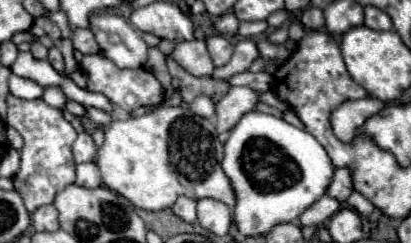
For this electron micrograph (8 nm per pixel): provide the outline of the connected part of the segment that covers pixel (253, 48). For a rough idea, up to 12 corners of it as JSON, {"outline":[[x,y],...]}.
{"outline":[[242,39],[232,59],[214,69],[216,79],[246,71],[258,57],[258,45]]}

